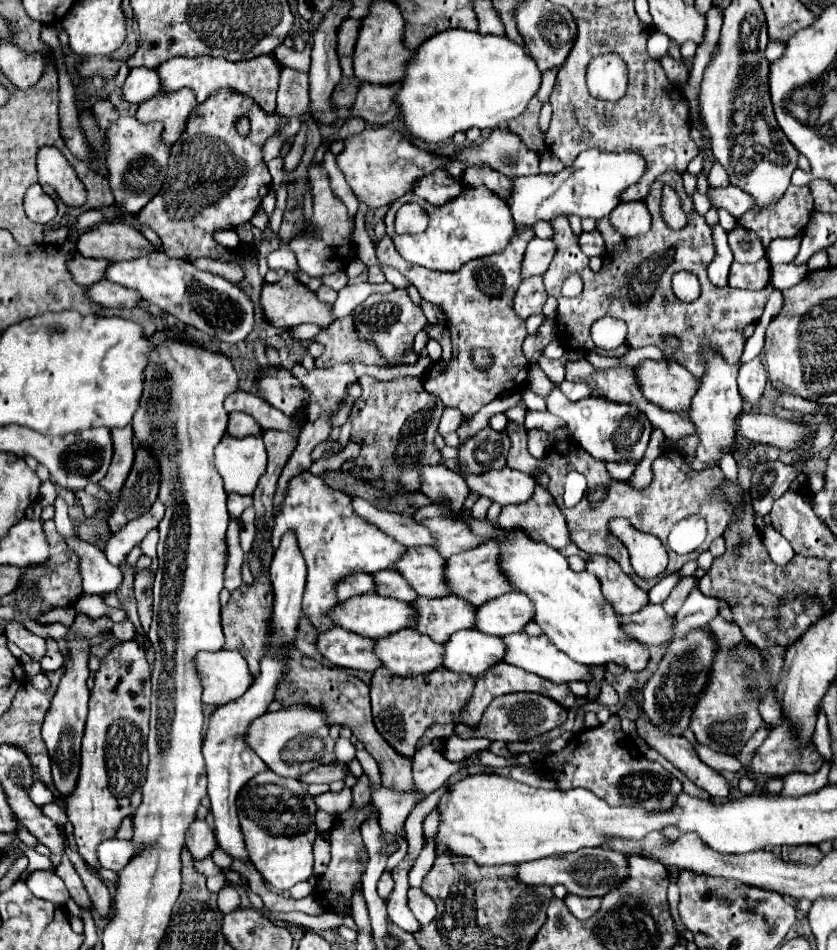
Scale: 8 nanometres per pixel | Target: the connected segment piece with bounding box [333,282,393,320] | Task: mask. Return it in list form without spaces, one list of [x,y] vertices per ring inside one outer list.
[[[383,282],[383,284],[347,284],[343,290],[339,290],[339,298],[333,304],[333,312],[339,318],[343,318],[347,312],[353,312],[369,294],[373,292],[393,292],[393,284]]]

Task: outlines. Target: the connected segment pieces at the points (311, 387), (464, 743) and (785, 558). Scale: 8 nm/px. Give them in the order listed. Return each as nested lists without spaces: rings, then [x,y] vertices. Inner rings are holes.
[[[297,364],[297,366],[293,366],[291,374],[295,374],[297,380],[311,392],[311,400],[309,400],[309,408],[307,408],[307,424],[303,426],[303,430],[299,434],[299,444],[297,444],[295,452],[291,454],[291,458],[287,460],[287,464],[285,464],[285,468],[281,472],[279,484],[277,484],[277,492],[275,492],[275,498],[273,498],[275,500],[275,512],[277,512],[277,508],[279,508],[281,500],[283,500],[283,490],[287,488],[287,482],[291,480],[291,476],[297,476],[299,472],[309,470],[309,466],[311,466],[311,450],[317,444],[321,444],[321,442],[325,442],[329,438],[329,434],[333,430],[331,422],[329,422],[333,412],[337,412],[343,406],[343,402],[347,398],[347,388],[359,380],[349,364],[339,364],[335,368],[329,368],[329,370],[323,370],[323,368],[305,370],[301,364]]]
[[[453,732],[451,736],[447,736],[447,740],[443,744],[443,756],[451,762],[463,762],[467,754],[477,752],[477,750],[485,750],[487,746],[489,746],[489,740],[483,740],[483,738],[463,740]]]
[[[765,526],[763,544],[765,544],[771,560],[773,560],[775,564],[779,564],[779,566],[789,564],[791,558],[795,556],[791,544],[787,544],[787,540],[783,540],[783,536],[779,536],[779,532],[775,532],[771,526]]]

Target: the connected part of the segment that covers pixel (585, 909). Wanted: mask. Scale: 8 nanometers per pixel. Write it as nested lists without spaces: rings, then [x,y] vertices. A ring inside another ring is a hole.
[[[569,894],[565,898],[565,904],[569,906],[569,910],[573,912],[575,918],[587,920],[587,918],[591,918],[601,908],[601,898],[583,898],[583,896]]]

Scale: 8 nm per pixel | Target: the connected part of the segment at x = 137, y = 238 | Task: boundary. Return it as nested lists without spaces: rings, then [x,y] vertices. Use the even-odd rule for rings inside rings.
[[[125,222],[99,224],[87,232],[81,232],[77,240],[79,254],[87,258],[105,258],[109,262],[135,260],[147,256],[151,242],[141,232]]]

